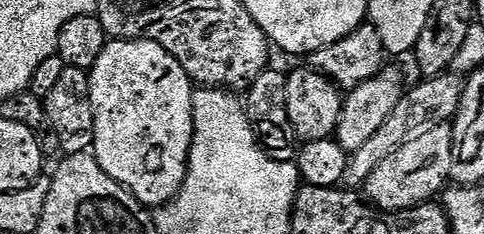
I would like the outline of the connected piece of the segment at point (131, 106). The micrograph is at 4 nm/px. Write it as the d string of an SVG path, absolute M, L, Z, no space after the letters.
M110 40L88 70L95 111L92 154L140 205L169 204L183 187L193 146L193 80L154 41Z

